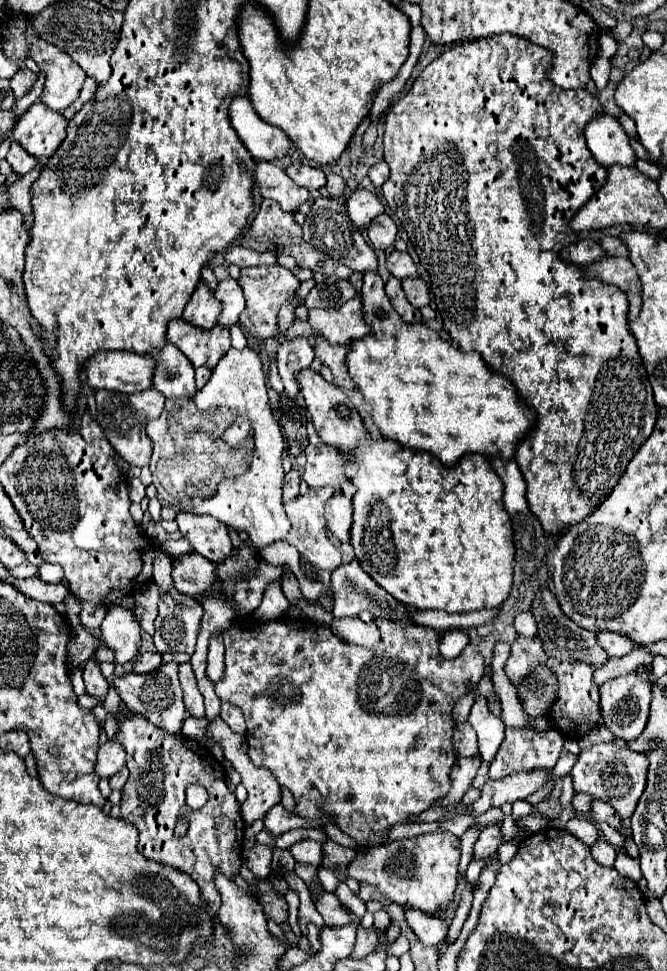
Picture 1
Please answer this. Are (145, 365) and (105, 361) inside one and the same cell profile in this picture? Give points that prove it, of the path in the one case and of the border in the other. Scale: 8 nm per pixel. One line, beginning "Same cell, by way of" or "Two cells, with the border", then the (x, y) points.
Same cell, by way of (124, 366)

